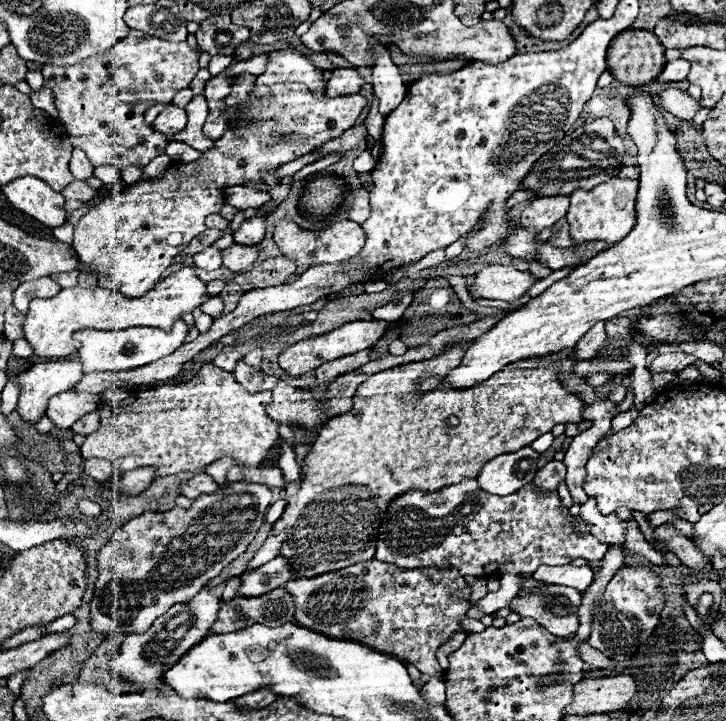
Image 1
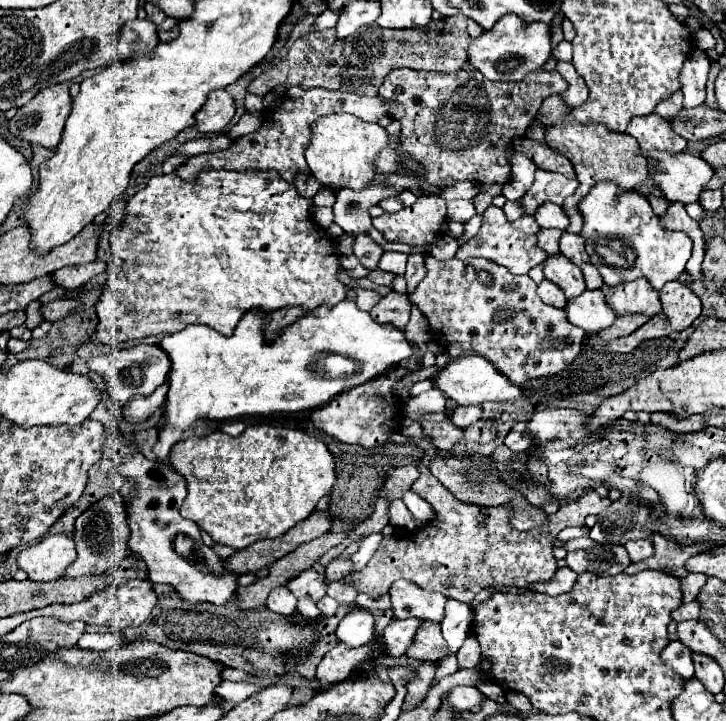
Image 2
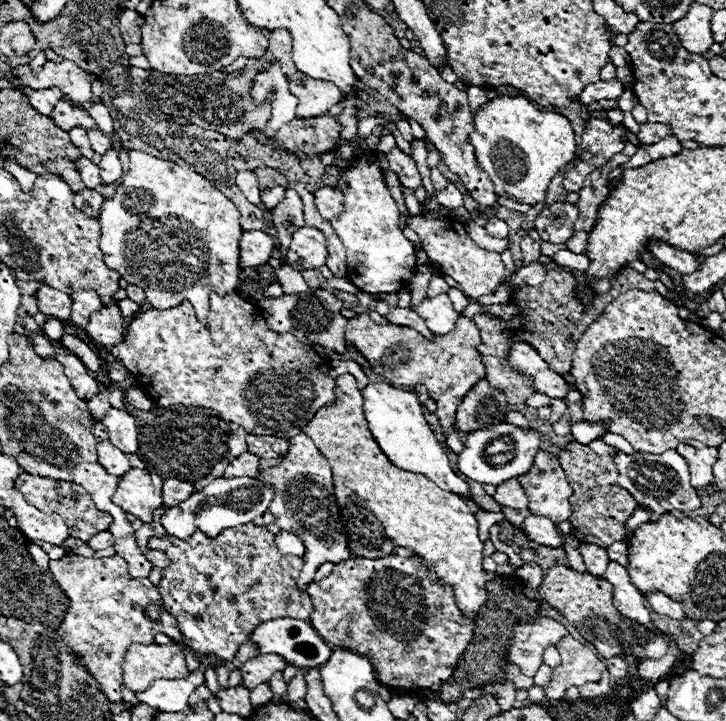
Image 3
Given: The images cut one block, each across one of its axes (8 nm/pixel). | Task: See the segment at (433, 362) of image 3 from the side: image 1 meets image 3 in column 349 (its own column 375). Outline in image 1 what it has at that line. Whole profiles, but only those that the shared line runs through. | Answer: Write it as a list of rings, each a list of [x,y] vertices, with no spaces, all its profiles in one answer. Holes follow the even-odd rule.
[[[356,320],[356,322],[346,322],[330,332],[318,334],[318,336],[310,336],[306,340],[300,340],[288,348],[282,350],[282,354],[278,356],[278,364],[280,368],[284,368],[290,376],[300,376],[306,374],[310,370],[316,370],[320,364],[328,362],[328,360],[338,360],[340,356],[350,356],[352,352],[360,352],[364,348],[370,348],[372,344],[376,344],[376,340],[380,340],[380,336],[386,332],[388,322],[384,320]]]

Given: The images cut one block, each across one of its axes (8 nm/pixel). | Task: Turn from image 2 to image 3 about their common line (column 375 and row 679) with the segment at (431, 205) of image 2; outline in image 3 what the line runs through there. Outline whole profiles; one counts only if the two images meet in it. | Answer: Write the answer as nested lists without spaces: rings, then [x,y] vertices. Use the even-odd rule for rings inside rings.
[[[248,522],[238,528],[224,528],[216,538],[210,538],[204,532],[196,530],[186,540],[172,538],[172,536],[162,540],[152,538],[148,546],[160,548],[170,556],[170,566],[162,570],[162,580],[158,584],[158,590],[160,596],[164,598],[164,608],[172,612],[172,616],[176,616],[182,636],[190,640],[186,644],[190,644],[196,652],[202,654],[210,652],[220,658],[226,658],[226,664],[216,668],[218,682],[222,688],[226,688],[228,676],[234,668],[242,668],[244,662],[256,656],[256,648],[248,644],[248,636],[252,634],[252,628],[256,628],[256,624],[280,616],[300,616],[308,620],[312,614],[312,598],[296,584],[304,560],[296,556],[280,554],[274,542],[274,534],[268,532],[266,526],[256,526],[254,522]]]

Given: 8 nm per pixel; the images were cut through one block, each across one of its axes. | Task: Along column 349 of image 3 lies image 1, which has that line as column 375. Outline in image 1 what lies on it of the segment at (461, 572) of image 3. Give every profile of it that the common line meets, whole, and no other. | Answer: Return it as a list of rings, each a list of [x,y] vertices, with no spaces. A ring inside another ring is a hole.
[[[472,340],[456,342],[428,360],[370,376],[358,386],[352,410],[330,418],[318,430],[304,458],[306,476],[300,490],[272,526],[276,534],[286,532],[280,554],[296,568],[294,578],[370,560],[380,514],[386,512],[392,496],[412,488],[434,492],[464,478],[476,478],[492,458],[530,446],[556,424],[582,422],[586,404],[558,380],[560,362],[524,370],[504,368],[466,390],[450,388],[442,380],[436,390],[418,394],[422,378],[432,374],[446,378],[470,346]]]

